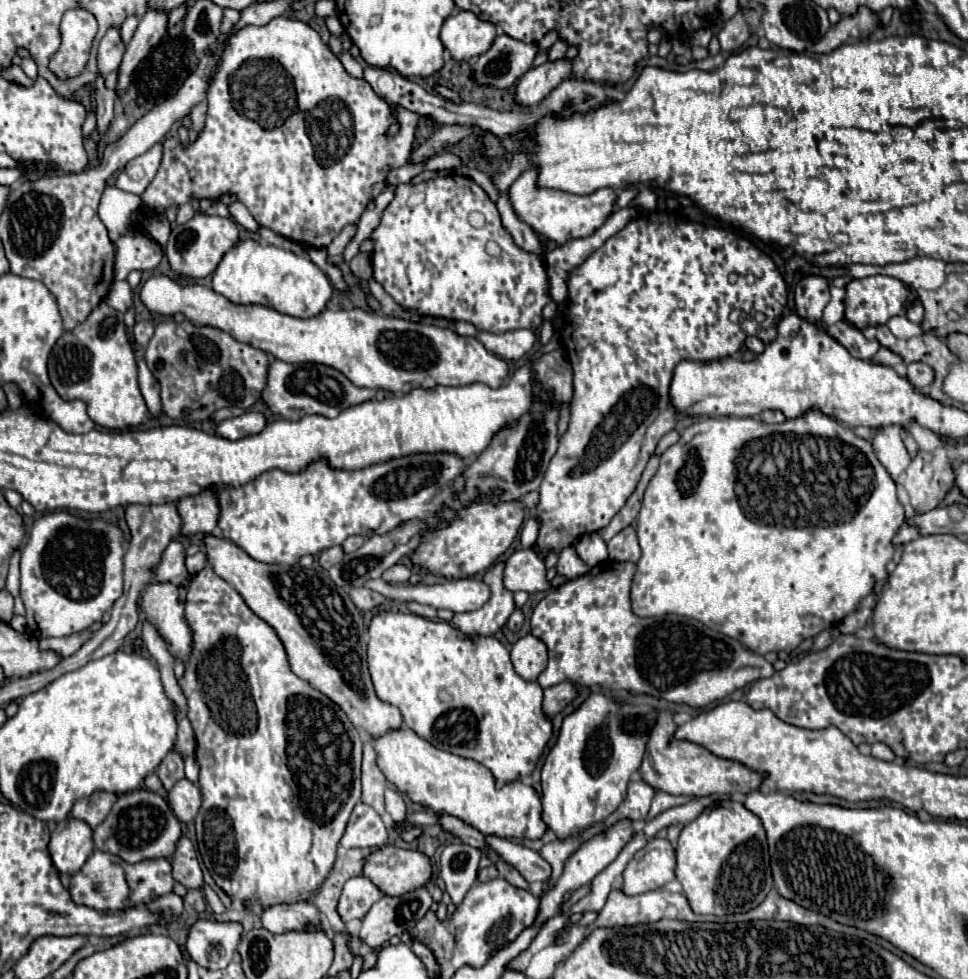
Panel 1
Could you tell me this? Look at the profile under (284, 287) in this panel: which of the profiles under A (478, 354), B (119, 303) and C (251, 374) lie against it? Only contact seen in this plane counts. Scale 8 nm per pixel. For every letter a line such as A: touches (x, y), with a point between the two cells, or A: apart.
A: touches (264, 306)
B: apart
C: apart

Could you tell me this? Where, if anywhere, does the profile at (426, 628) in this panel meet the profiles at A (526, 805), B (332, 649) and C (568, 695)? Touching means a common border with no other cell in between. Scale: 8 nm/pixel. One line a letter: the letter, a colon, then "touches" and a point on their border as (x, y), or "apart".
A: touches (464, 758)
B: touches (373, 684)
C: touches (542, 706)

